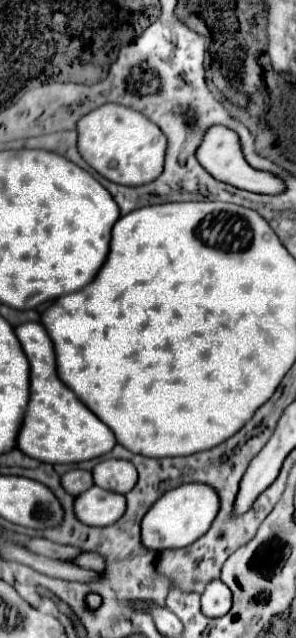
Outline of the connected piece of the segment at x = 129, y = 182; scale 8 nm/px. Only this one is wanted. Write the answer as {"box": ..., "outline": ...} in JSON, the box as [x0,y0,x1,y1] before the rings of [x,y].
{"box":[76,104,166,186],"outline":[[[102,104],[82,116],[76,124],[80,156],[104,178],[124,186],[142,186],[156,180],[164,170],[166,136],[144,114],[122,106]]]}

